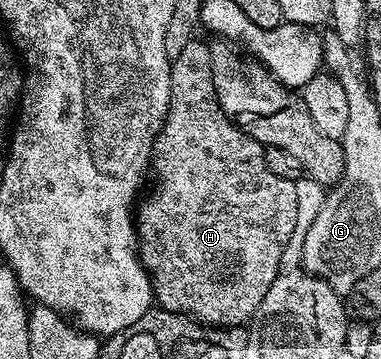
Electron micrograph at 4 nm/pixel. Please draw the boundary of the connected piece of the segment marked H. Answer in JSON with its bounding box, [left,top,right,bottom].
[136,40,296,328]

